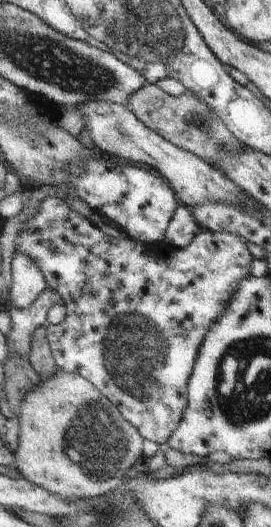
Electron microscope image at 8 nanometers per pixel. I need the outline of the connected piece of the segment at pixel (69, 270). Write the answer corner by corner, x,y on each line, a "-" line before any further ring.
46,198
42,200
32,218
23,225
18,236
19,253
27,253
33,260
36,260
47,278
48,285
52,290
63,297
63,303
67,306
67,318
60,325
48,324
46,326
46,339
48,340
51,352
53,353
57,366
68,373
75,373
84,376
91,381
114,404
122,416
128,420
144,439
149,439
158,445
168,443
172,434
183,422
183,417
189,406
189,381
191,380
196,362
204,340
210,333
211,327
223,316
227,305
237,294
240,284
251,276
252,264
255,262
252,252
248,252
248,244
244,237
232,232
211,232
207,229
194,238
194,241
184,249
168,246
166,242
160,244
148,244
133,240
131,237
112,238
104,234
90,220
80,216
78,212
70,210
70,206
61,198

